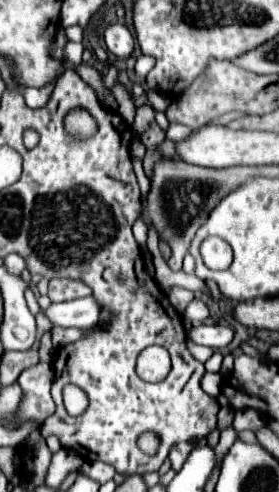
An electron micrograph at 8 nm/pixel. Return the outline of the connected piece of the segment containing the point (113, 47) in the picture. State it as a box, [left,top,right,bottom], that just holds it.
[104,24,134,58]

